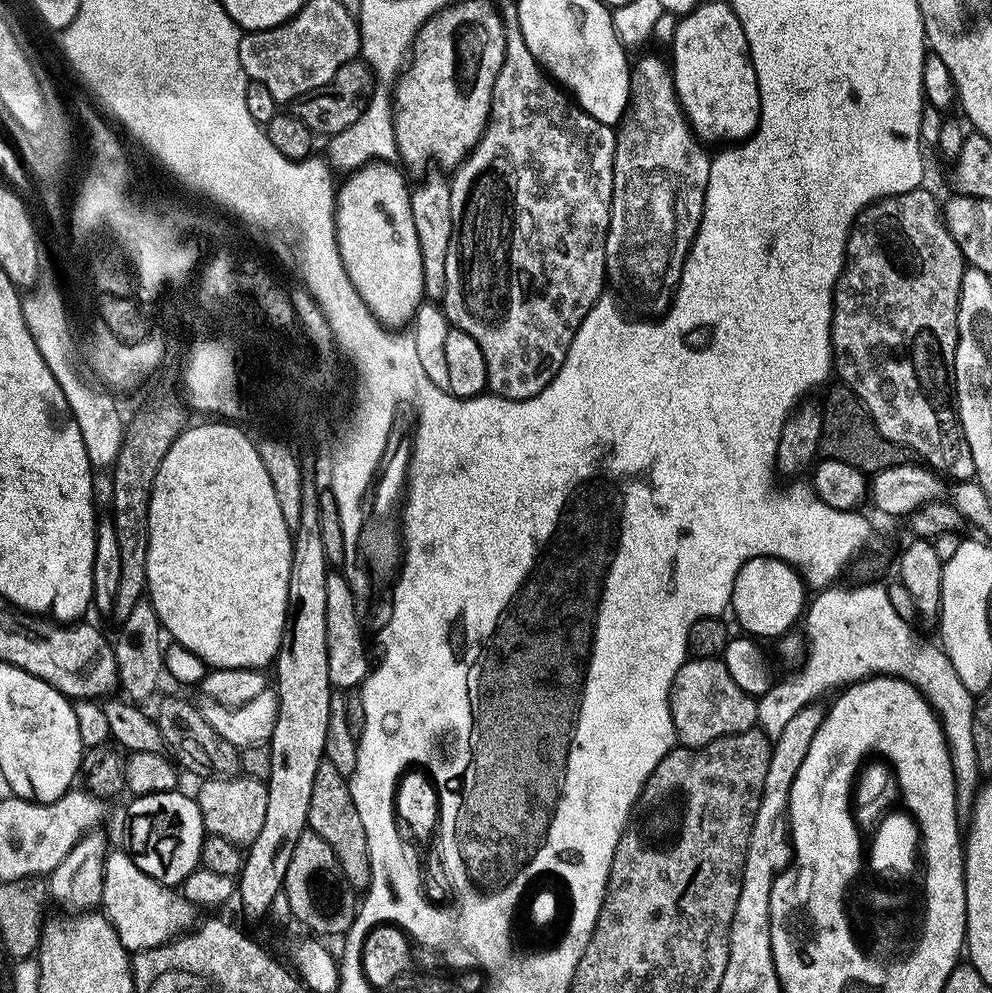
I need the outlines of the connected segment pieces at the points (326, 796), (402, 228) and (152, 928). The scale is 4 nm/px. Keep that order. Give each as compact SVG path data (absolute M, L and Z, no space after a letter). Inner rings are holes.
M325 762L318 770L318 778L314 778L314 798L310 802L308 827L330 846L330 850L334 850L347 884L357 893L367 893L372 887L372 859L366 830L362 826L358 806L354 806L349 777L338 774L333 764Z
M373 162L363 168L357 168L345 179L348 180L345 184L343 181L339 185L336 193L336 241L340 247L344 269L354 290L368 309L371 319L385 329L404 328L407 324L409 327L426 300L422 252L418 246L418 232L414 230L410 187L408 188L407 182L404 181L405 173L399 167L392 167L396 166Z
M113 851L108 857L108 863L104 865L104 899L103 911L106 913L112 925L118 930L122 946L128 948L129 953L139 954L160 948L163 944L173 943L177 938L183 937L189 930L195 929L197 905L184 899L179 891L165 888L154 878L150 878L142 870L138 870L135 860L127 851Z

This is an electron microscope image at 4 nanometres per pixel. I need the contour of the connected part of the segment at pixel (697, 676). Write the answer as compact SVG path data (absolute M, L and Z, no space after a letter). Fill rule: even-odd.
M689 659L678 670L672 687L672 717L679 743L697 750L719 745L729 736L742 736L757 727L760 718L758 700L742 690L731 678L723 659Z

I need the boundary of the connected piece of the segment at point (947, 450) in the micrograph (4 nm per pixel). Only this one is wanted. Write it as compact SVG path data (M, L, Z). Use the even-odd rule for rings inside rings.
M924 188L914 190L910 194L902 194L901 196L891 196L885 200L879 200L876 204L868 207L861 216L856 219L856 226L852 229L852 235L848 238L848 262L843 274L840 275L840 284L836 288L836 301L834 302L834 318L832 319L832 354L834 357L834 372L837 377L841 376L845 380L847 391L852 392L863 404L865 410L872 415L872 420L878 426L879 432L895 444L902 445L904 448L909 448L915 455L922 456L922 459L931 469L939 473L954 477L957 483L971 483L976 480L976 467L974 460L968 450L968 445L965 442L964 431L961 428L961 420L957 412L957 394L956 394L956 376L955 376L955 356L959 346L959 300L962 298L962 282L966 271L966 261L962 250L958 246L958 242L954 242L954 238L950 234L947 223L944 219L944 208L938 201L934 200L933 195L928 194Z

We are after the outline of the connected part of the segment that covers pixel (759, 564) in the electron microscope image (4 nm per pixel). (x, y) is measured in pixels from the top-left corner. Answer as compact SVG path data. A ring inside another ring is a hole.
M763 556L748 561L748 565L738 574L730 608L733 613L736 611L741 626L745 628L743 631L749 637L776 642L789 635L799 620L801 623L809 600L809 589L797 569L783 560Z

